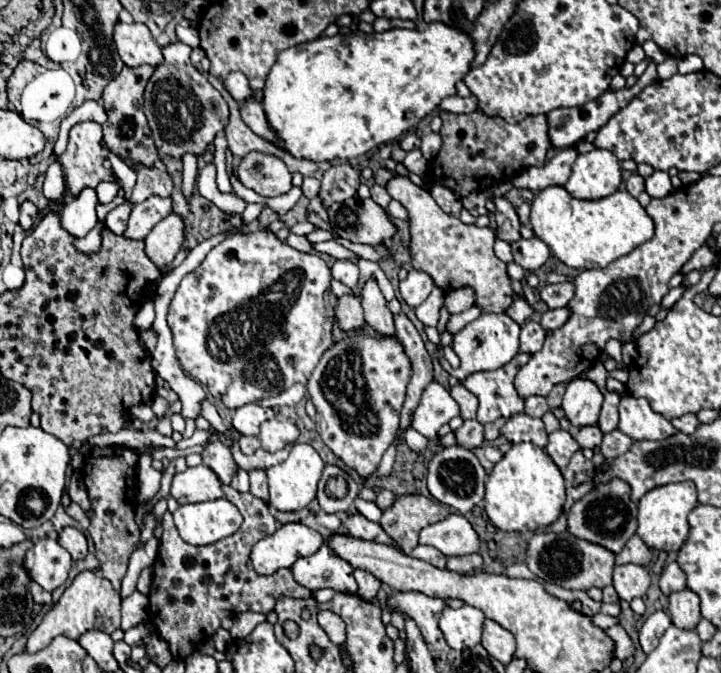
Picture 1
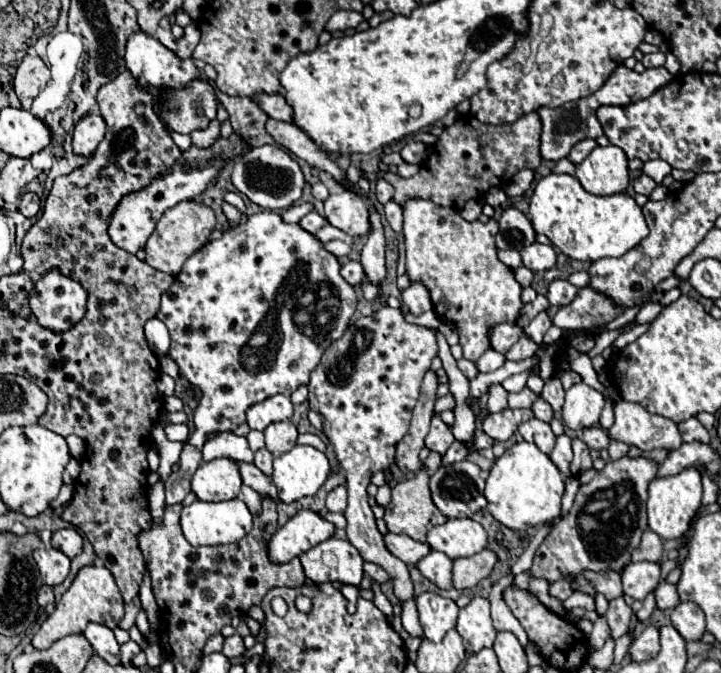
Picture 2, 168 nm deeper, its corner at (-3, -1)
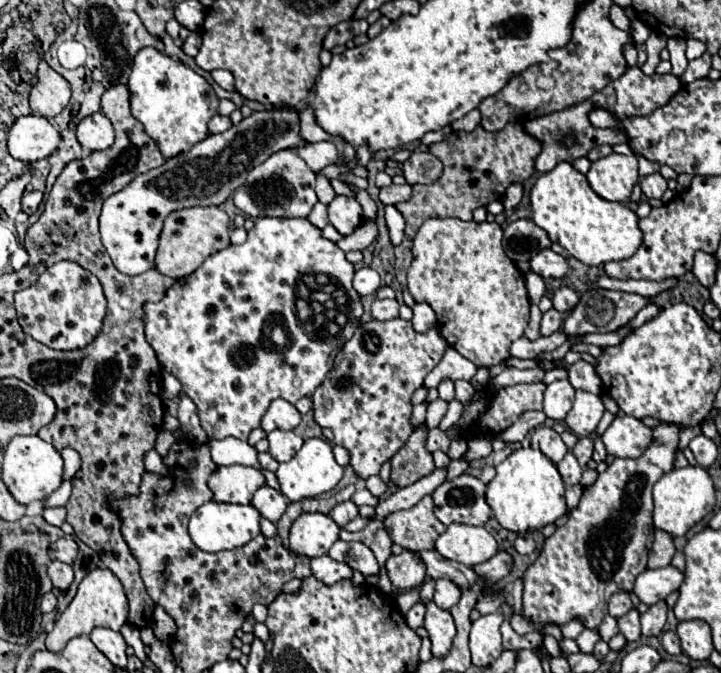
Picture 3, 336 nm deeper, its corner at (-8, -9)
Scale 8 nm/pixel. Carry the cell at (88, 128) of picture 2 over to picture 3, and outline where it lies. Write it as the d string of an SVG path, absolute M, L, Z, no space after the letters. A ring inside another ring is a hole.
M94 113L78 123L76 137L84 151L102 151L114 143L114 129L106 115Z

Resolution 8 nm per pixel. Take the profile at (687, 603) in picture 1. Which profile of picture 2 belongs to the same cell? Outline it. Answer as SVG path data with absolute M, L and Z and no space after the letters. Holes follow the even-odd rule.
M679 603L671 611L671 623L685 641L699 641L705 633L705 615L695 603Z

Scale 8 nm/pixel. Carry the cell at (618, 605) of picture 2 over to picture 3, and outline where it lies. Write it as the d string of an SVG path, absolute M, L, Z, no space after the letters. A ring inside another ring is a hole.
M630 609L626 615L622 615L618 619L620 633L626 637L626 641L636 641L640 637L640 621L638 621L638 617L640 617L638 609Z

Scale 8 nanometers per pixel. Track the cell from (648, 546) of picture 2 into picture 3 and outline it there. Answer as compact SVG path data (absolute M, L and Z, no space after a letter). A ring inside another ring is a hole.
M656 529L654 545L652 545L650 555L648 555L648 569L658 569L658 567L670 565L670 559L674 553L676 553L676 549L674 549L672 537L668 533Z

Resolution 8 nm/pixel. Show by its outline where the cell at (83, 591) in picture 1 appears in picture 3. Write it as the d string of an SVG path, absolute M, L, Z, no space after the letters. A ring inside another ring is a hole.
M94 569L80 581L76 597L72 599L68 609L56 619L54 629L46 637L46 649L62 651L70 639L90 635L94 627L108 627L112 631L120 631L126 619L128 619L128 601L120 579L110 569Z

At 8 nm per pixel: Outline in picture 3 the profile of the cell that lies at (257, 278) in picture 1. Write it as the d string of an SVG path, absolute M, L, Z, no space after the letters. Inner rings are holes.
M262 217L256 219L256 225L248 231L248 239L242 245L230 245L214 255L210 255L192 275L178 279L174 287L168 289L162 301L158 303L146 303L146 339L152 345L152 349L158 355L158 361L164 371L172 373L180 383L182 391L196 403L198 417L202 423L202 429L206 431L208 439L224 439L224 437L236 437L242 441L248 441L248 435L252 429L260 427L260 419L266 413L268 405L282 397L290 403L296 403L300 397L312 395L316 387L324 381L324 377L330 373L336 353L344 347L344 343L354 335L360 317L362 317L362 303L360 295L352 287L354 277L354 265L344 257L344 251L322 237L320 229L314 227L308 219L272 219Z

